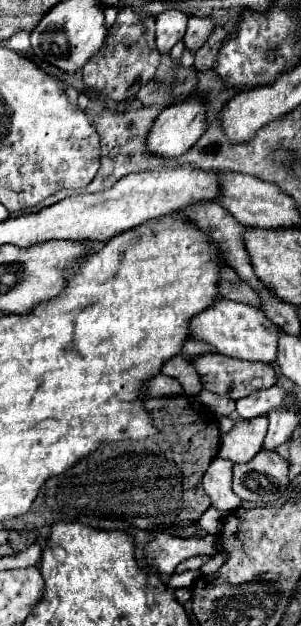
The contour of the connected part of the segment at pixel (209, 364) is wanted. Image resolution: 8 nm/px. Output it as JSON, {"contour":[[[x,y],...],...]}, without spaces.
{"contour":[[[219,353],[201,355],[191,361],[201,375],[203,389],[231,399],[247,397],[257,389],[269,389],[275,385],[277,375],[271,365],[241,361]]]}

